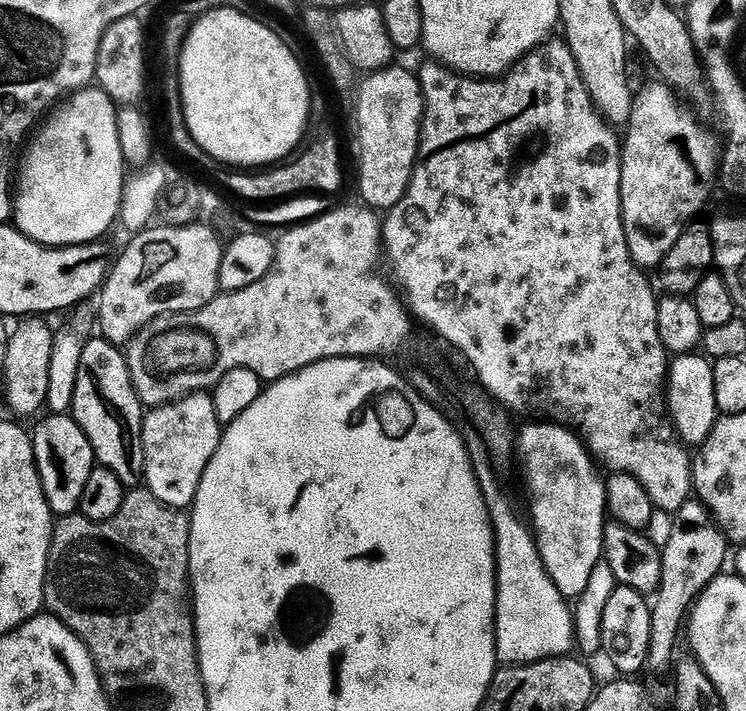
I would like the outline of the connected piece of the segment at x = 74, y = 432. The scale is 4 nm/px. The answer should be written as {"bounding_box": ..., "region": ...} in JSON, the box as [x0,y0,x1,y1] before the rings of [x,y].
{"bounding_box":[31,414,97,517],"region":[[[48,414],[44,418],[45,420],[37,426],[36,432],[31,433],[36,469],[53,517],[70,516],[79,509],[82,489],[86,487],[86,481],[90,479],[93,468],[97,467],[96,455],[86,434],[71,415]]]}

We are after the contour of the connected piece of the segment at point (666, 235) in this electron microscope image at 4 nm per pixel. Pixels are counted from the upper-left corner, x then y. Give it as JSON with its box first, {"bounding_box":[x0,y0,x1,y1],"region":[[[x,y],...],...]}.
{"bounding_box":[620,83,718,270],"region":[[[655,83],[635,93],[620,149],[620,209],[626,242],[633,262],[645,270],[659,269],[674,242],[678,242],[685,228],[707,206],[712,184],[714,188],[718,180],[718,148],[712,145],[711,134],[692,121],[691,114],[676,101],[677,93],[669,85]]]}

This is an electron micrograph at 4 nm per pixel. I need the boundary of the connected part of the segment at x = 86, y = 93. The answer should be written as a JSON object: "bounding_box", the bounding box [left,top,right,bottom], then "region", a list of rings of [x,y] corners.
{"bounding_box":[14,86,126,248],"region":[[[89,86],[71,93],[39,125],[38,131],[31,137],[32,145],[30,140],[23,149],[18,175],[14,180],[14,224],[23,236],[39,244],[47,244],[50,248],[69,248],[72,244],[99,241],[107,234],[108,227],[117,223],[126,183],[126,165],[118,138],[117,115],[117,105],[103,89]]]}

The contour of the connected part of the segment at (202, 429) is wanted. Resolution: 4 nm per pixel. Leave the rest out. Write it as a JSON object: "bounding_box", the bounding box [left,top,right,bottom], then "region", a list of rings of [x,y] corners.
{"bounding_box":[142,391,222,509],"region":[[[207,391],[193,392],[173,404],[151,409],[142,426],[144,484],[148,491],[166,506],[191,509],[202,474],[206,474],[206,466],[210,466],[210,458],[214,458],[218,450],[221,435],[222,426],[214,414],[214,402]]]}

